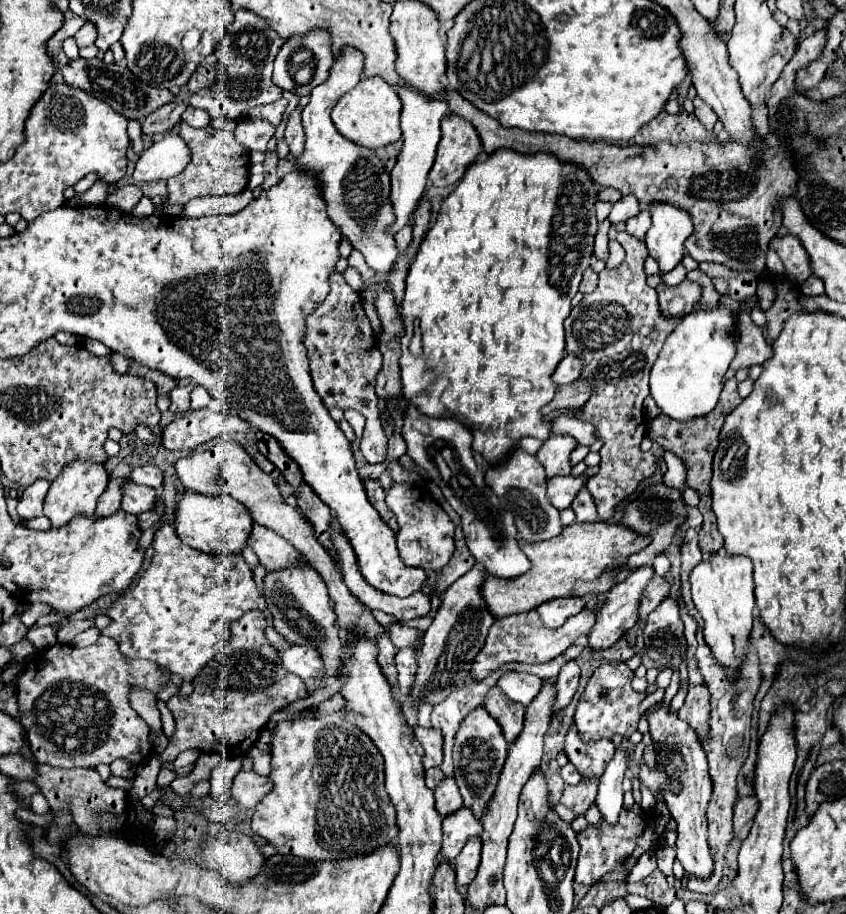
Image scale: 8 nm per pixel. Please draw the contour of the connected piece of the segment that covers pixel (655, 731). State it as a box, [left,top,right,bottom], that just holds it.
[645,703,713,879]

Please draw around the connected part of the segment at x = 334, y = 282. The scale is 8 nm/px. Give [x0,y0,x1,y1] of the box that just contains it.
[305,271,389,465]

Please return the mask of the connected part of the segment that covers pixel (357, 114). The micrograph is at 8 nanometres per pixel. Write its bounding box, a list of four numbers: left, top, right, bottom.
[331,77,401,149]

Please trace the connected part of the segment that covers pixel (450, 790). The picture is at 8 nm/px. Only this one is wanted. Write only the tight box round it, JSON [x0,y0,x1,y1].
[435,777,463,817]

